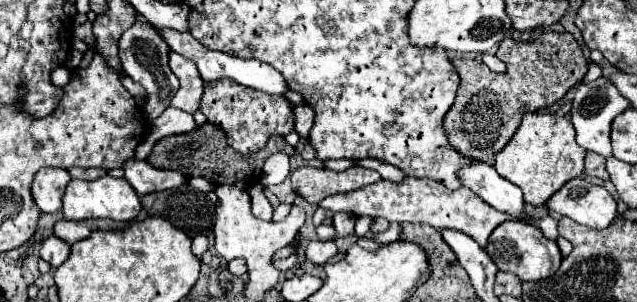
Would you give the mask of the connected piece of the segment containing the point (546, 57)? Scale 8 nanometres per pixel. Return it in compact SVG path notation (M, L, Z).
M546 30L534 42L516 42L512 38L506 38L500 42L496 56L506 64L504 74L496 74L486 64L476 62L476 60L452 60L454 68L458 70L458 76L460 76L460 88L458 88L458 96L456 96L452 108L448 110L448 114L444 118L444 128L448 132L450 144L464 158L488 162L488 164L494 164L494 156L514 136L514 132L518 130L518 124L526 112L536 112L546 106L552 106L574 84L578 84L586 74L586 60L582 56L582 50L580 50L578 42L572 38L572 34L568 34L568 32Z

